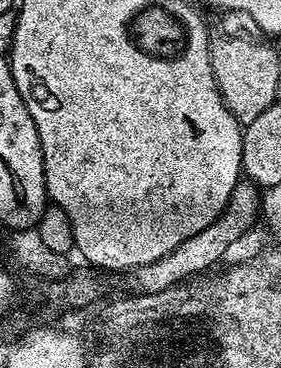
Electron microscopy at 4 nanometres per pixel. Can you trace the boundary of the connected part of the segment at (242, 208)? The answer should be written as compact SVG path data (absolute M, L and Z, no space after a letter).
M246 180L239 181L229 196L226 208L220 212L216 222L209 224L209 228L197 232L197 236L189 236L189 240L182 242L173 252L161 256L161 260L124 273L122 278L124 284L128 286L126 289L145 294L160 292L175 286L193 274L210 271L216 265L214 262L254 224L255 217L256 220L260 217L260 199L260 187Z

